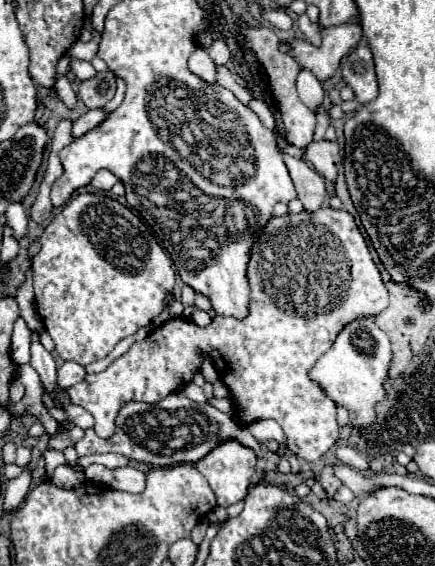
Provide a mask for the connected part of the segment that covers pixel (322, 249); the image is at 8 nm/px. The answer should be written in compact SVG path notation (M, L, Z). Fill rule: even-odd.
M328 207L328 209L318 209L318 211L314 211L314 213L302 211L302 213L298 213L298 215L288 213L288 215L284 215L284 217L272 217L272 219L268 221L268 225L266 225L266 233L262 233L262 235L256 239L254 247L252 247L252 257L250 257L250 263L248 263L248 279L250 279L250 289L252 289L252 293L250 293L250 307L248 307L250 313L248 313L246 319L240 321L240 319L234 319L234 317L214 317L212 323L210 323L208 327L204 327L204 329L198 327L196 323L188 321L188 319L182 319L182 317L170 319L168 323L156 327L144 341L134 343L134 345L130 347L130 351L124 353L122 357L118 357L106 371L96 373L96 375L86 375L84 381L80 381L80 383L76 383L76 385L72 385L72 387L68 389L70 401L72 401L74 405L84 407L84 409L86 409L88 413L92 413L92 417L96 419L94 431L98 433L98 437L108 439L108 437L114 433L114 419L116 419L116 413L118 413L120 405L124 405L124 403L128 403L128 401L158 403L158 401L164 399L166 395L170 395L170 393L174 393L174 391L180 391L186 383L190 383L192 377L194 377L194 373L200 369L202 357L210 357L212 363L214 363L214 367L218 369L220 379L222 379L222 381L226 383L226 387L230 389L230 393L232 393L232 397L234 397L234 403L236 403L236 407L238 407L238 413L240 413L238 417L240 417L240 421L242 421L244 425L254 423L254 421L260 421L260 419L274 419L274 421L278 421L278 423L282 425L284 433L286 433L286 439L288 439L288 443L290 443L290 451L292 451L294 455L298 455L300 459L304 459L304 461L316 461L316 459L320 459L320 457L338 441L338 431L340 431L340 427L338 427L338 421L336 421L336 403L332 403L332 399L328 399L328 397L324 395L324 389L322 389L316 381L312 381L310 377L306 377L306 375L308 375L310 369L314 367L316 359L332 347L336 335L340 333L340 329L342 329L346 323L354 321L356 317L378 315L380 311L384 311L384 307L388 307L388 289L386 289L384 283L382 283L380 271L378 271L376 263L372 261L372 255L370 255L370 251L368 251L368 245L366 245L362 233L360 233L360 229L358 229L354 217L352 217L348 211L336 211L336 209L330 209L330 207Z

